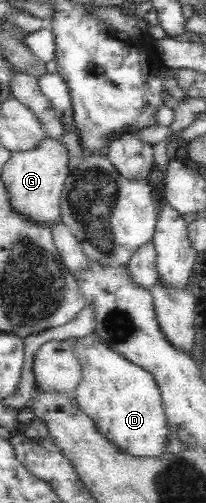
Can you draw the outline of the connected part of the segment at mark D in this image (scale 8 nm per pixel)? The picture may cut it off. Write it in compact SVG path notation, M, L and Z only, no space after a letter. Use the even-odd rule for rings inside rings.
M95 330L80 338L74 336L68 342L80 365L79 382L74 392L76 401L100 428L100 433L112 439L124 453L138 457L162 455L167 418L154 375L112 350Z

